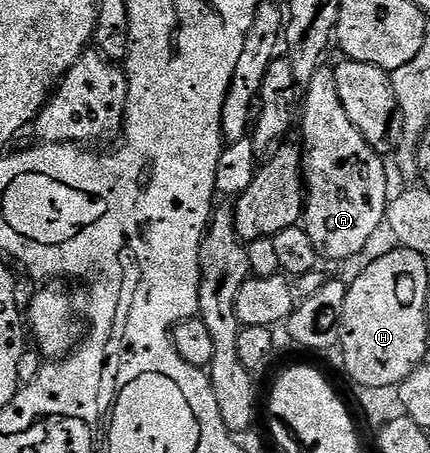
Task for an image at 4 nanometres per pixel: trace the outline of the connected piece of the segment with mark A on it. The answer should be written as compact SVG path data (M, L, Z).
M321 68L305 88L305 97L301 102L301 126L302 122L305 201L301 225L324 259L343 262L346 258L355 258L370 244L371 237L378 232L379 225L384 225L387 217L387 162L379 159L380 151L370 146L365 136L357 132L353 120L349 120L349 112L345 112L337 92L334 69Z

